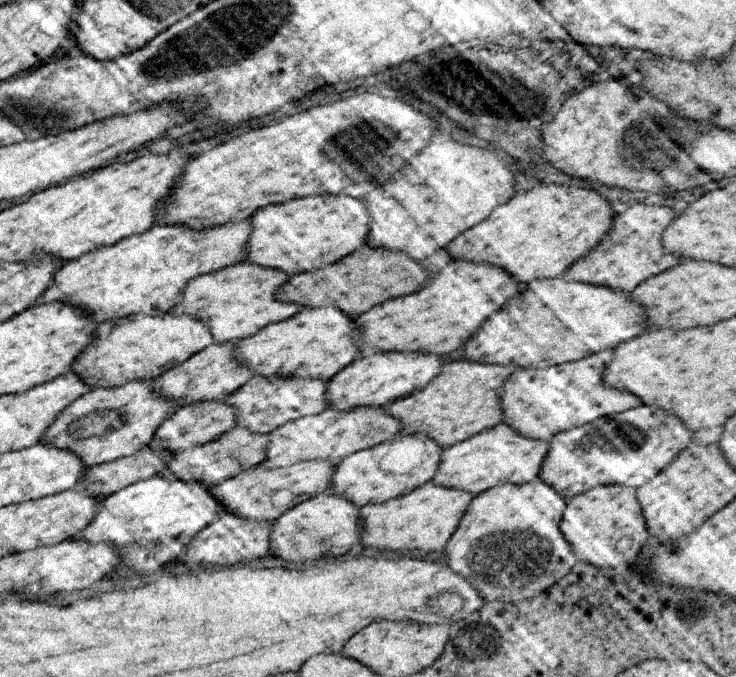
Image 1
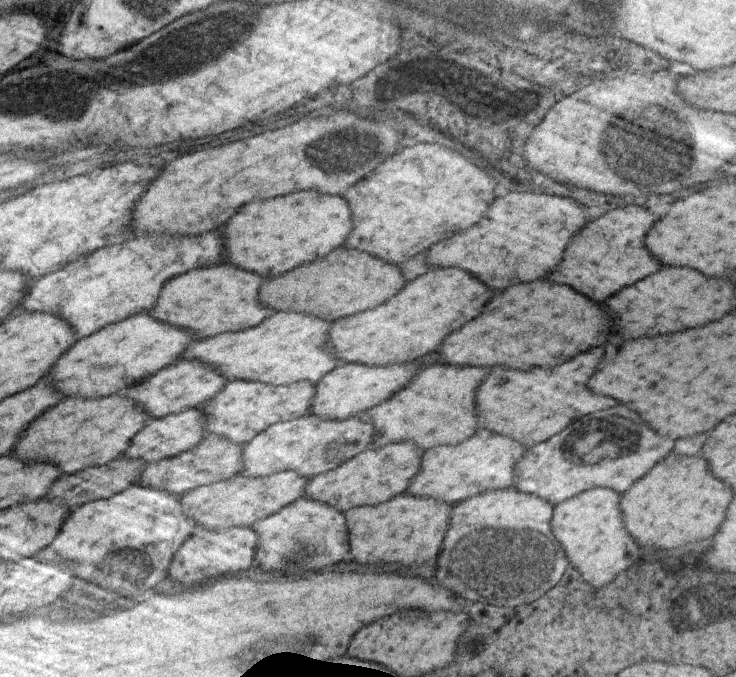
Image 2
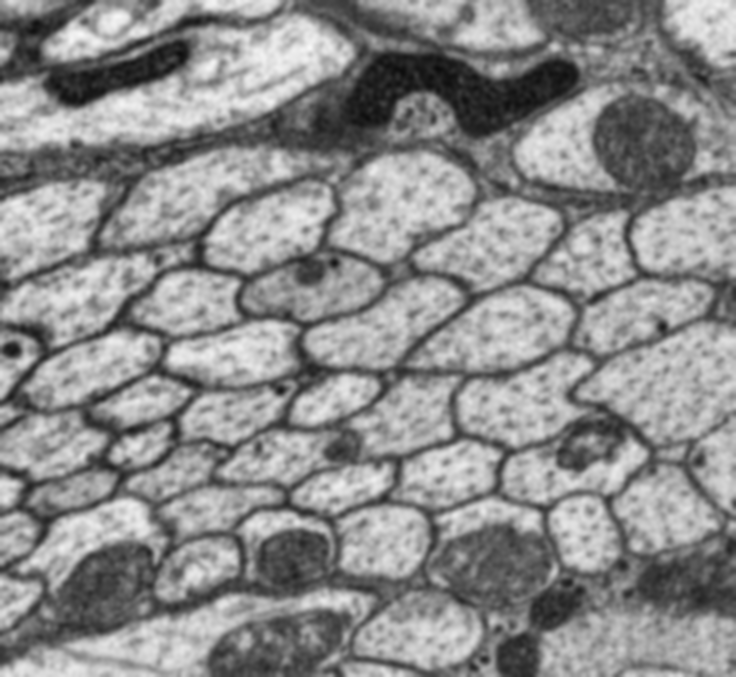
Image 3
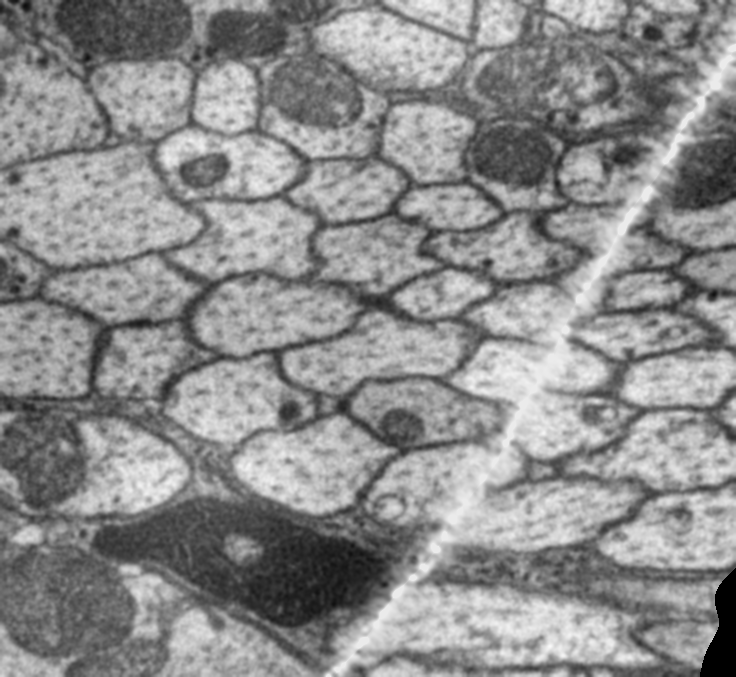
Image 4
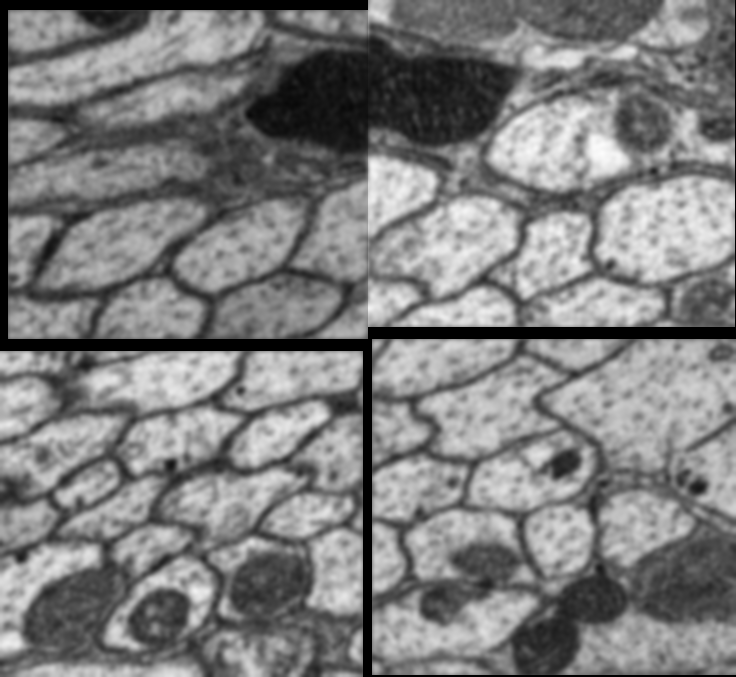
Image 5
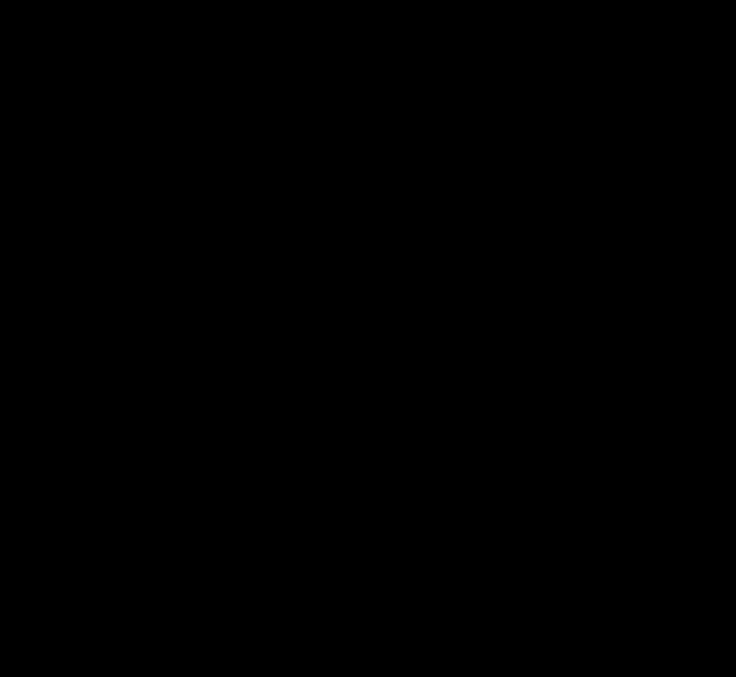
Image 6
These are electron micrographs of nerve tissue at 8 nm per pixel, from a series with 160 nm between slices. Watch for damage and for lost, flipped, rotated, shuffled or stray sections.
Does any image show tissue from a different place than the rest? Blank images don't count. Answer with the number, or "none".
none

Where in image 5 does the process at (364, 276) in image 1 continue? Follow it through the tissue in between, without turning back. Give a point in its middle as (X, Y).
(282, 306)

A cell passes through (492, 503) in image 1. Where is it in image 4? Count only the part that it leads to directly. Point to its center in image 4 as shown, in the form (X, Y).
(311, 103)

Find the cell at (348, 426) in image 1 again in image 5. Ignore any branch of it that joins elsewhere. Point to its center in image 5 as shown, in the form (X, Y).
(222, 506)

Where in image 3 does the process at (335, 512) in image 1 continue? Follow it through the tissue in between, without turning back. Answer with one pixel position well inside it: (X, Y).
(281, 549)

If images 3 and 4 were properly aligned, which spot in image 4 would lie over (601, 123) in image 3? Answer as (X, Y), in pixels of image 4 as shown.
(78, 484)

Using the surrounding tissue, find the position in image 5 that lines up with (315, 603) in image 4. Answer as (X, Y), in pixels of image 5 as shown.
(347, 87)

